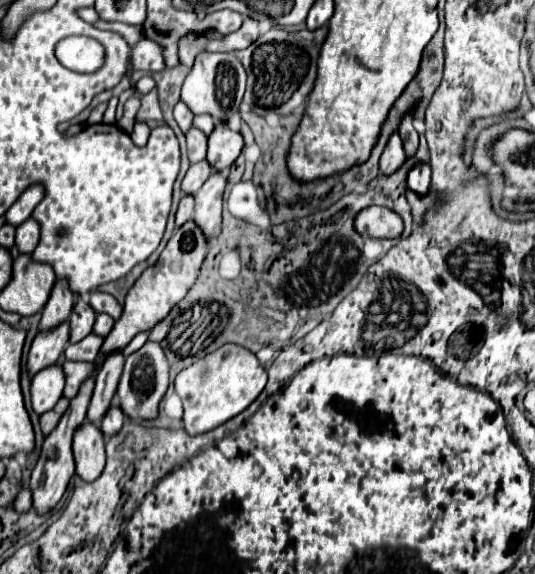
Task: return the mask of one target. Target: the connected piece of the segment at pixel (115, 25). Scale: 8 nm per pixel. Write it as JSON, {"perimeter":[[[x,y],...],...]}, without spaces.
{"perimeter":[[[99,20],[99,22],[95,24],[95,28],[97,28],[97,26],[121,34],[131,46],[137,44],[137,42],[143,38],[143,30],[137,28],[137,26],[129,26],[129,24],[121,24],[121,22],[103,22],[103,20]]]}

